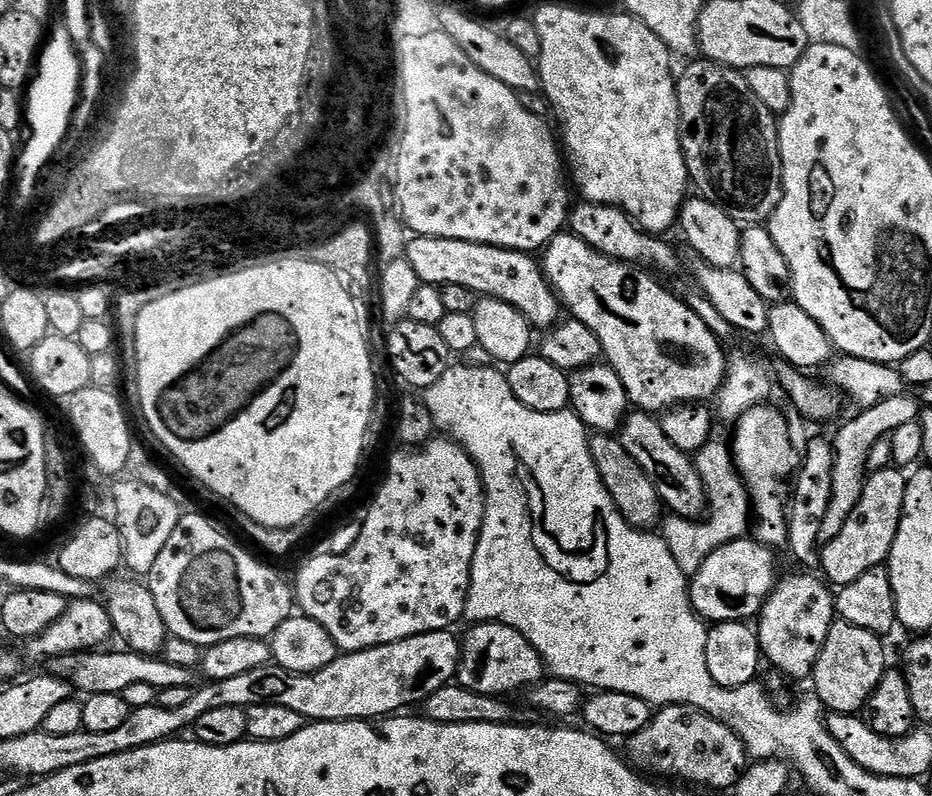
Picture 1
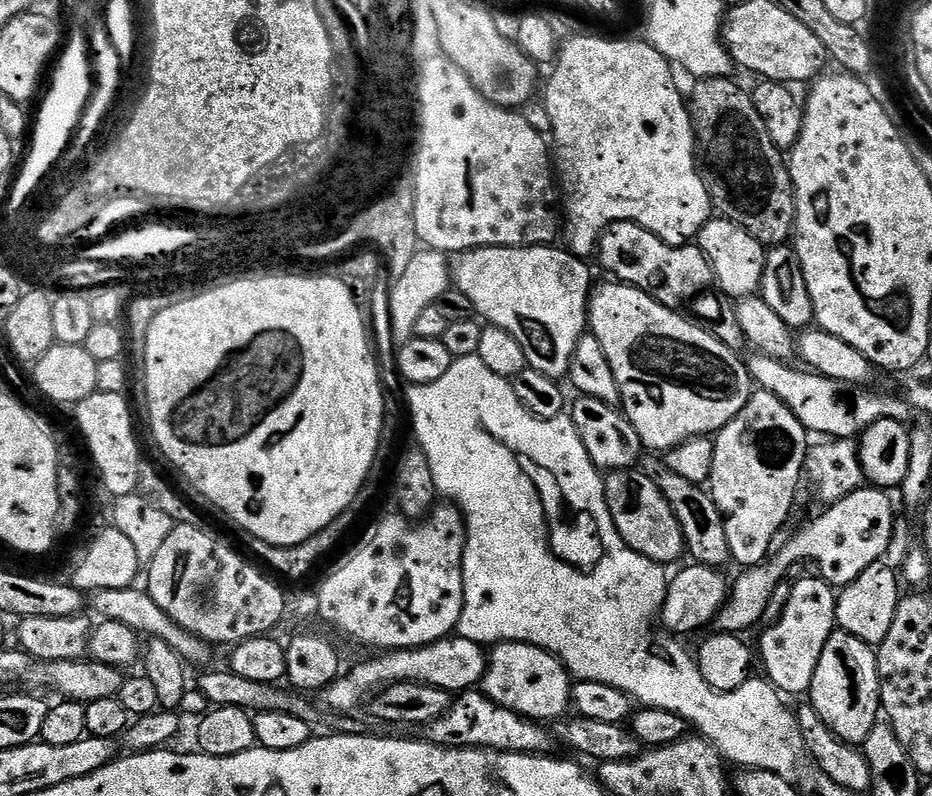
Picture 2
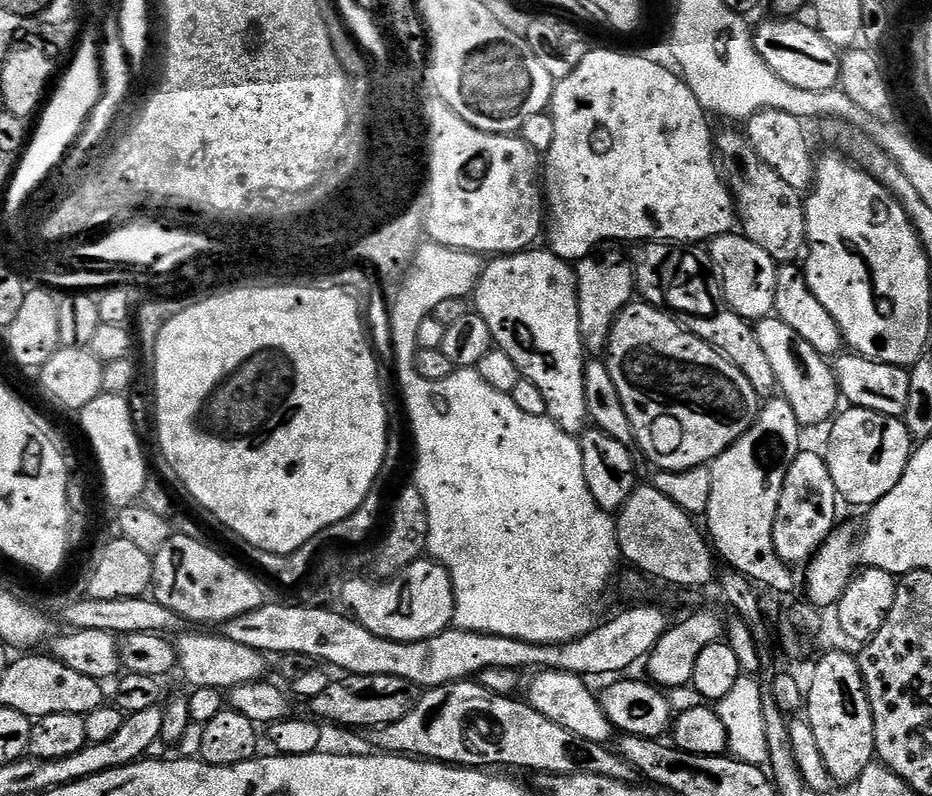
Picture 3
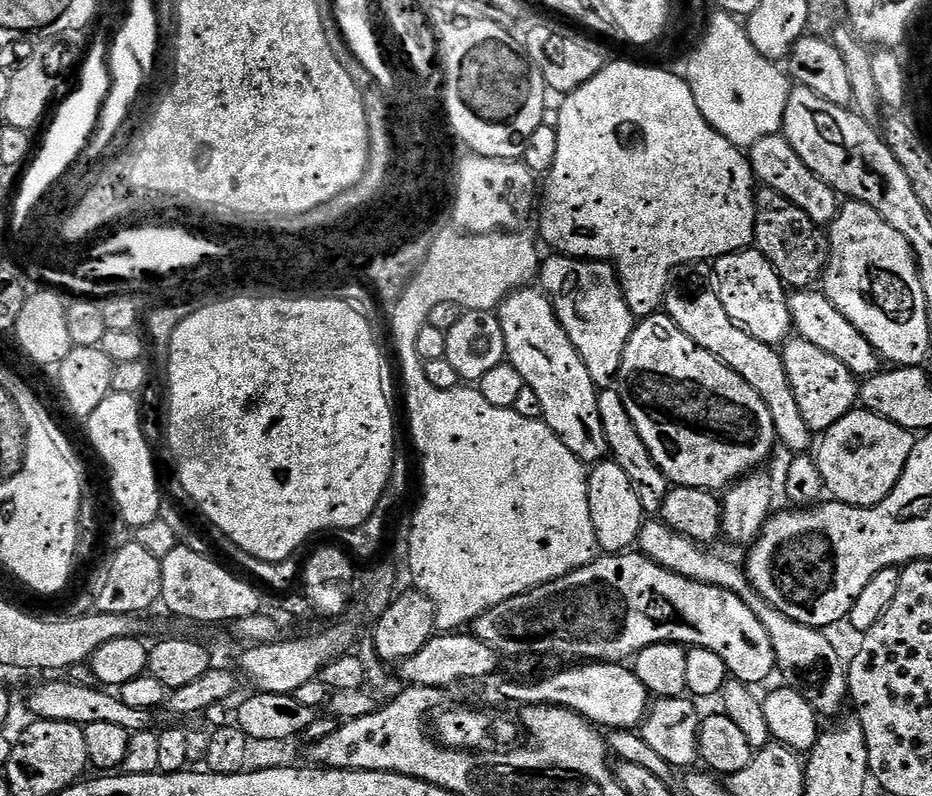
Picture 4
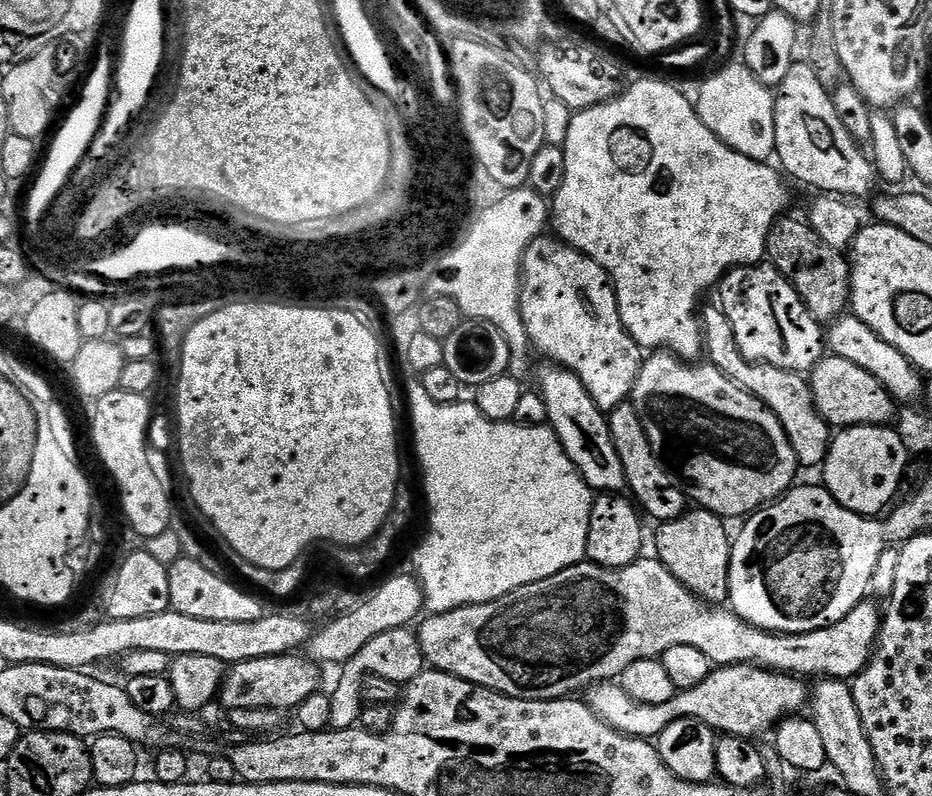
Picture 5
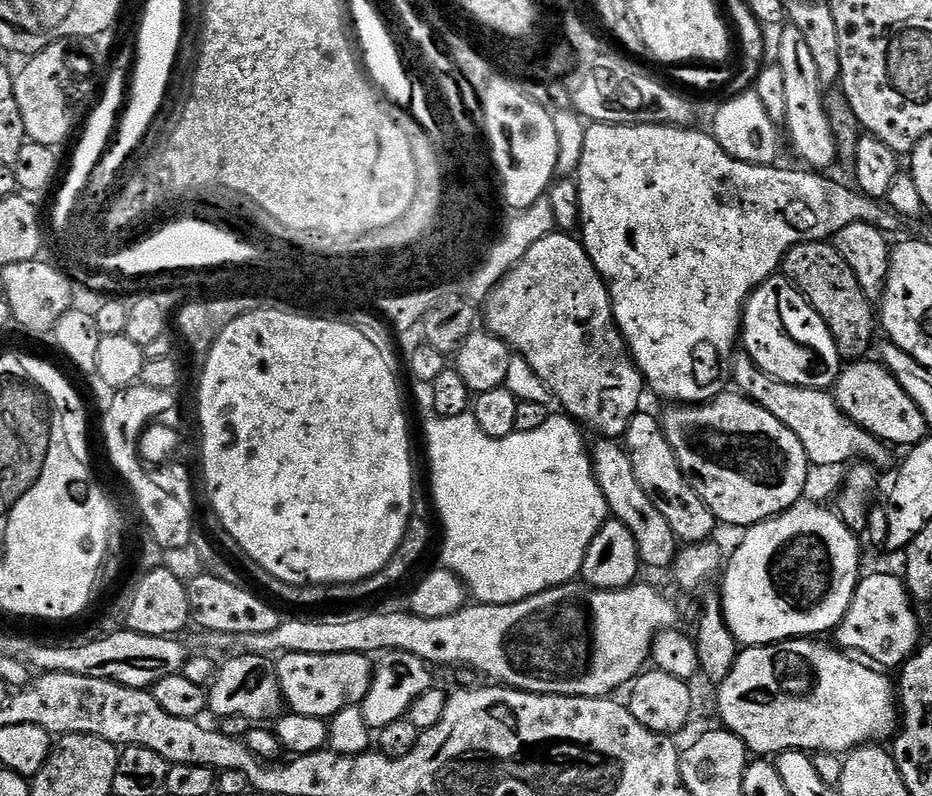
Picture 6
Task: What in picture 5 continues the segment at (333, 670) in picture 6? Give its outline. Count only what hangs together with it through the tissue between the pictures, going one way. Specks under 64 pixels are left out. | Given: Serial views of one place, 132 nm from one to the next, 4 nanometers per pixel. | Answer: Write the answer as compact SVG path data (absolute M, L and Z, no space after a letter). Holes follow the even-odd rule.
M300 654L254 658L250 662L238 662L225 671L218 700L219 703L224 703L224 708L228 710L238 707L296 710L306 699L321 691L320 672L321 669L317 665Z

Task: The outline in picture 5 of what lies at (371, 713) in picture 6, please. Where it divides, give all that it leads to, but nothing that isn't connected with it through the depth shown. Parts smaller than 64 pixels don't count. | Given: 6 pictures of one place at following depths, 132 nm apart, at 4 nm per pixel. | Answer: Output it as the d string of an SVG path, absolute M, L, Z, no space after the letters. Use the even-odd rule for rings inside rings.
M411 627L386 630L378 634L378 638L370 638L370 642L366 642L366 646L362 646L362 650L358 650L358 654L341 667L338 682L334 690L329 693L331 702L329 727L331 729L352 728L361 719L360 708L364 706L361 688L363 680L368 675L367 669L364 669L364 662L372 662L378 666L379 675L401 686L409 684L419 672L425 671L426 668L426 661L420 649L419 635Z

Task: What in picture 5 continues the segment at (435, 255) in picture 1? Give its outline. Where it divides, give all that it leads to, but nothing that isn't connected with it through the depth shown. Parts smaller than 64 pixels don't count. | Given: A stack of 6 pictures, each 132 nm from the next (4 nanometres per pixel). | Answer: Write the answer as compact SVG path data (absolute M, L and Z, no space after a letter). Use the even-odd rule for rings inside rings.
M551 362L541 363L538 391L544 397L548 424L566 450L570 462L596 494L620 494L628 487L626 470L612 441L608 416L596 405L575 372Z

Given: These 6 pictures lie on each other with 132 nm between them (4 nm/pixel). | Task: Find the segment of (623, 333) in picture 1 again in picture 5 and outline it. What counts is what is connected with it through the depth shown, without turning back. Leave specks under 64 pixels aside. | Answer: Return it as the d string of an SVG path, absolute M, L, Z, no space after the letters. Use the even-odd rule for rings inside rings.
M656 350L640 365L630 403L640 419L654 454L680 483L685 497L695 507L710 510L721 518L747 517L793 487L798 473L796 455L771 410L758 398L746 394L711 362L685 362L667 350Z

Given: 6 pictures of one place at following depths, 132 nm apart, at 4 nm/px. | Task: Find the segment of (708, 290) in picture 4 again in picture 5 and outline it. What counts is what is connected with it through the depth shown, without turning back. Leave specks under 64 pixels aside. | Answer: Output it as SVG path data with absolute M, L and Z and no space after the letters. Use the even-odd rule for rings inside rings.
M719 306L703 309L702 335L707 359L730 382L734 382L746 394L758 398L778 418L786 438L796 455L797 465L801 469L816 468L823 465L828 457L828 445L830 443L830 426L820 417L820 411L816 409L816 403L812 400L812 387L809 381L801 373L782 370L778 366L758 364L747 360L738 350L738 342L734 338L734 330L726 318L724 309Z

